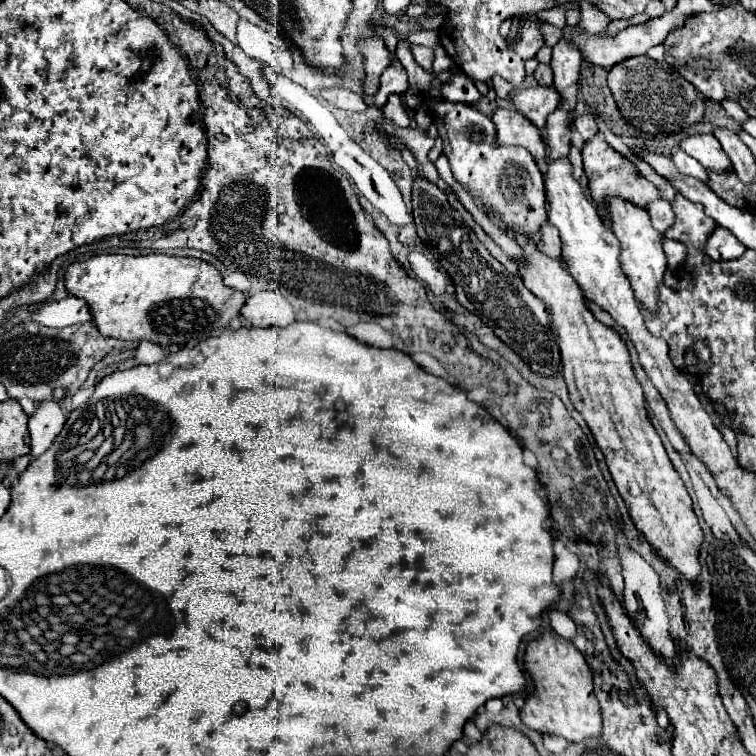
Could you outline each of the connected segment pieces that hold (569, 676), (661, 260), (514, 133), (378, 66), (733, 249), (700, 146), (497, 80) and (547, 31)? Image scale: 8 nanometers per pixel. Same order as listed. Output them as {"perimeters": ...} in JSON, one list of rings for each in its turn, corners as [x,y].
{"perimeters":[[[[544,630],[526,646],[524,668],[534,682],[534,692],[528,694],[520,710],[520,720],[528,728],[540,734],[562,736],[568,742],[582,742],[600,734],[602,720],[598,700],[592,694],[592,672],[570,640],[564,640],[554,630]]],[[[614,196],[614,200],[606,200],[606,208],[610,212],[610,230],[620,242],[620,264],[632,284],[634,296],[644,308],[654,312],[658,302],[658,284],[662,284],[664,270],[668,266],[666,254],[662,250],[664,236],[652,228],[648,212],[644,208],[630,204],[628,200]]],[[[500,108],[492,116],[492,122],[498,128],[498,144],[522,146],[536,160],[546,158],[546,142],[544,142],[542,134],[538,132],[538,128],[534,128],[534,124],[530,124],[530,120],[526,120],[526,116],[522,116],[516,110]]],[[[378,36],[358,40],[358,48],[364,60],[364,94],[372,96],[378,90],[380,74],[392,64],[394,56],[386,48],[384,40],[380,40]]],[[[716,226],[716,230],[706,242],[706,254],[712,256],[714,260],[732,260],[742,256],[744,252],[746,252],[746,246],[722,226]]],[[[702,134],[702,136],[690,136],[682,140],[682,150],[696,158],[706,170],[732,170],[732,164],[728,156],[724,154],[720,142],[712,134]]],[[[494,76],[494,78],[492,78],[492,84],[494,84],[494,92],[496,92],[498,98],[502,98],[502,100],[510,98],[512,92],[514,92],[514,86],[512,86],[510,82],[506,82],[502,76]]],[[[542,24],[542,32],[544,32],[544,36],[546,36],[546,44],[548,46],[554,46],[554,44],[558,44],[558,40],[564,36],[564,32],[562,32],[562,28],[556,28],[556,26],[552,26],[552,24]]]]}

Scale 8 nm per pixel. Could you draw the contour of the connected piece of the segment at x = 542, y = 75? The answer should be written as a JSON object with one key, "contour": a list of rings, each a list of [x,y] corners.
{"contour":[[[538,64],[536,72],[534,72],[534,78],[540,86],[550,86],[552,84],[552,70],[548,64]]]}

